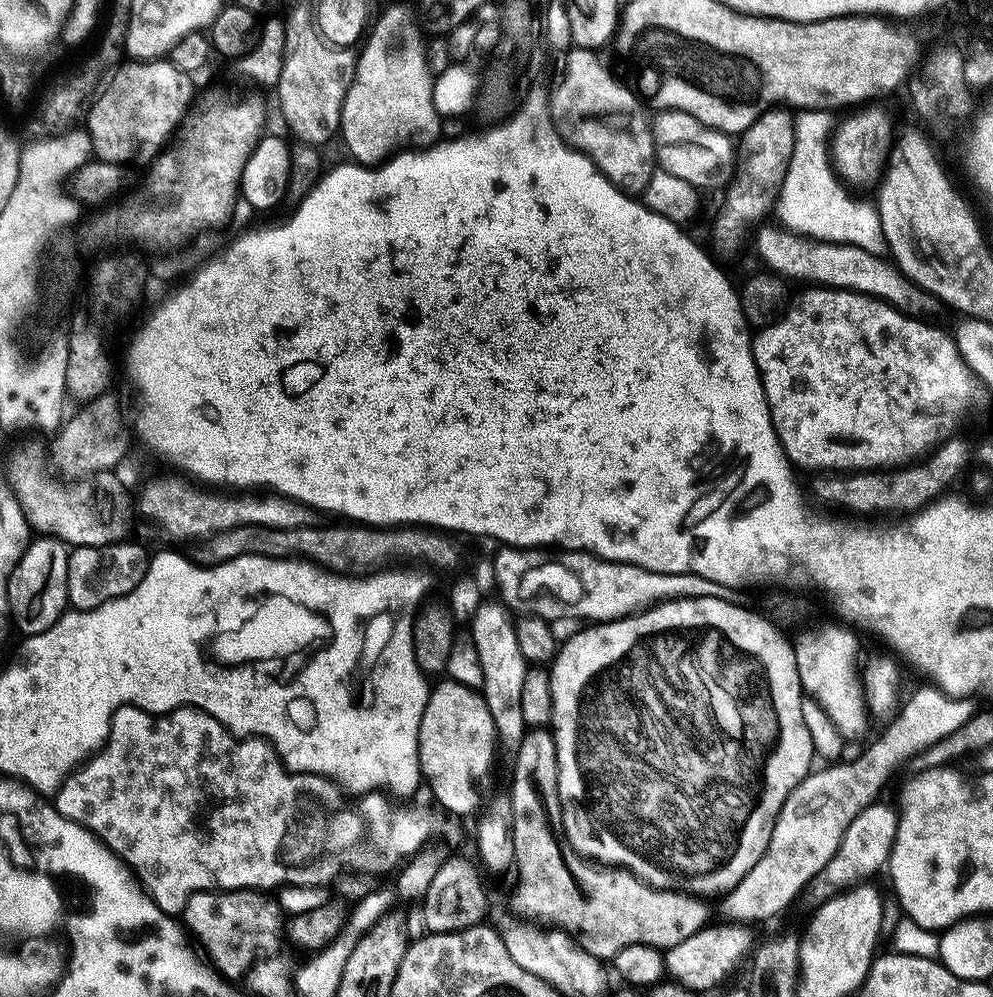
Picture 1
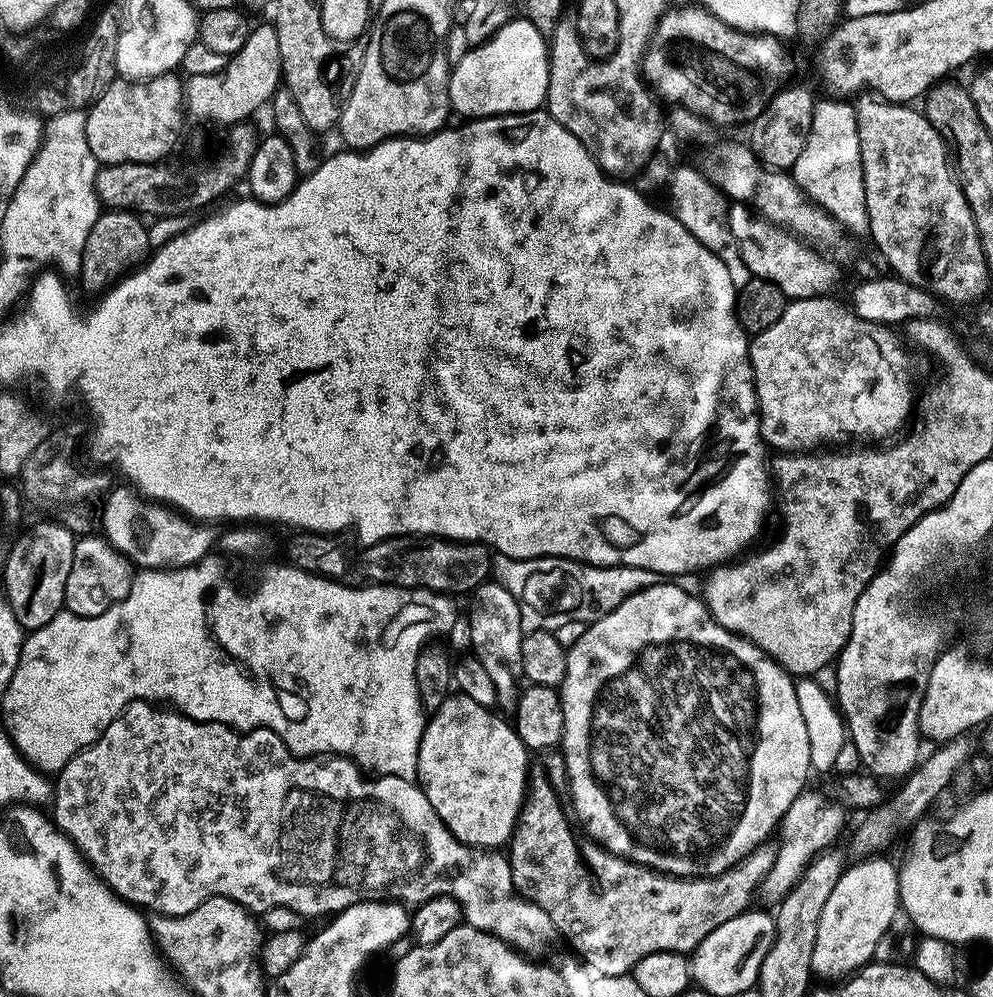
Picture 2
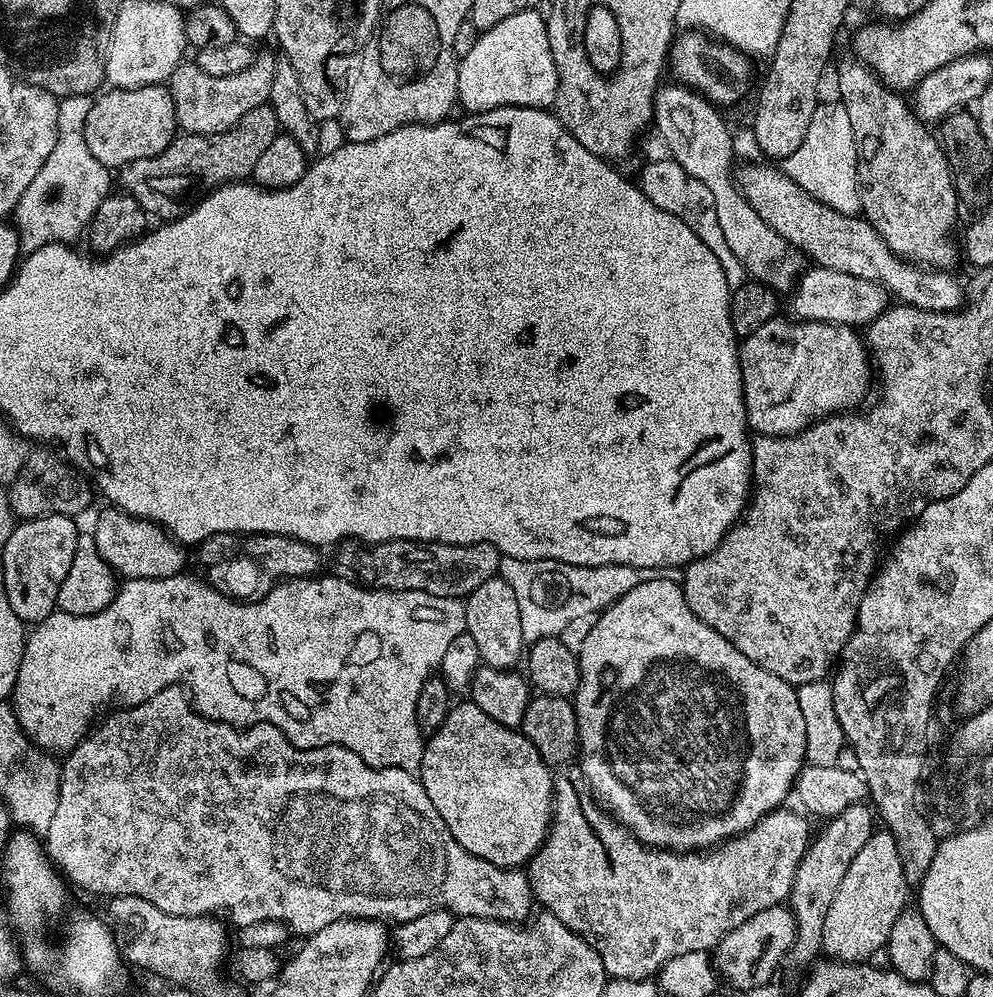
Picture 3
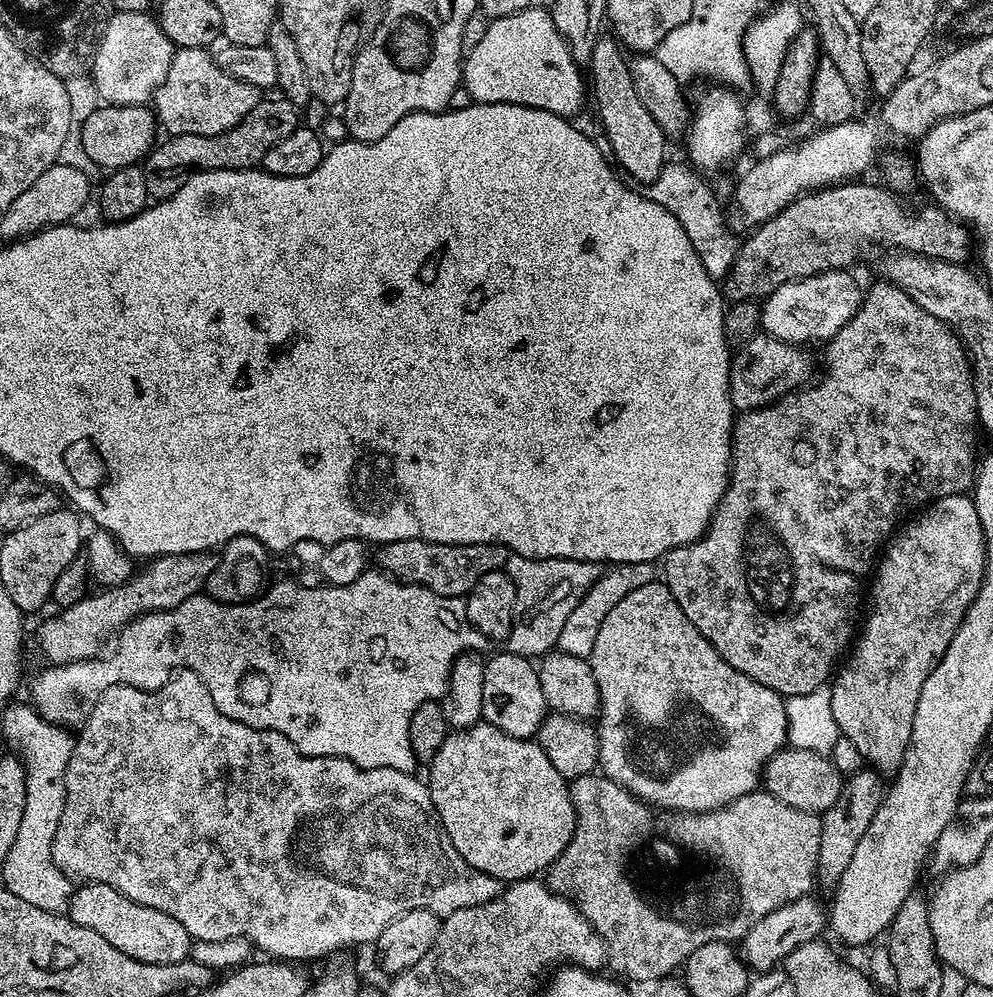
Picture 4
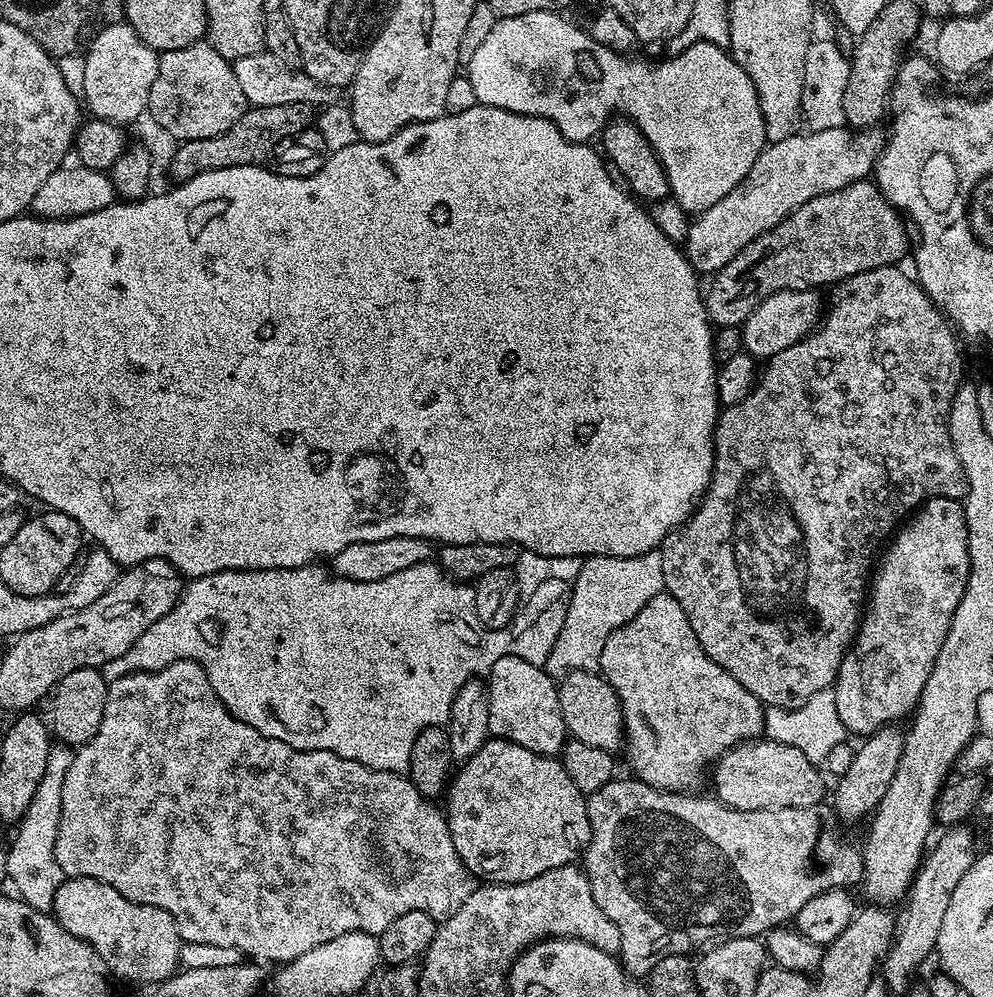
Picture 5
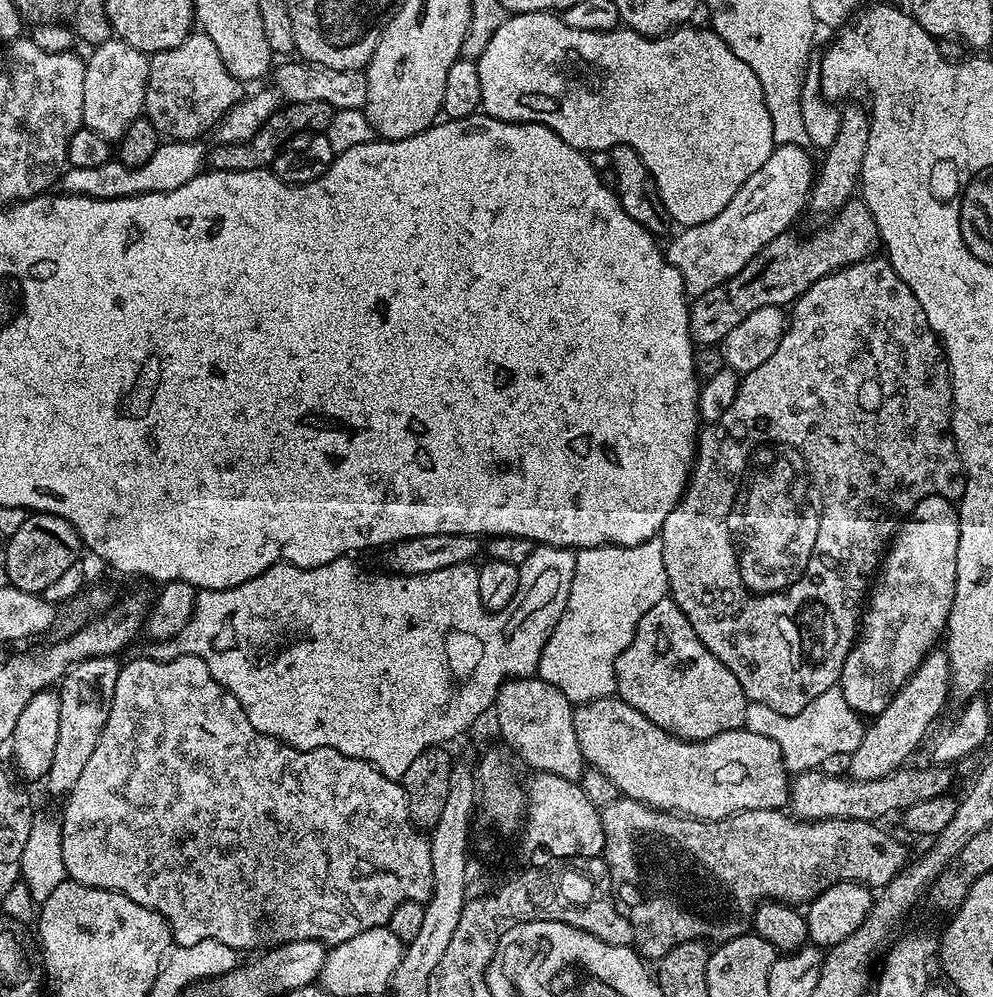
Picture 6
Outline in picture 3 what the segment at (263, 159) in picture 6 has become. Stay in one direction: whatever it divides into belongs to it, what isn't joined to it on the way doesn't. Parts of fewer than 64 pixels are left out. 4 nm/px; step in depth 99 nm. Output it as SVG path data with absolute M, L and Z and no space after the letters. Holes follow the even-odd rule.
M271 104L254 106L254 110L250 110L250 114L246 114L235 128L210 134L202 134L201 132L177 134L172 137L166 150L162 150L150 158L138 158L138 162L124 165L118 172L118 176L120 176L119 187L123 191L129 192L138 202L138 206L142 206L142 210L148 213L149 217L161 216L159 219L164 222L174 220L176 217L184 215L186 211L184 199L187 198L188 191L192 187L204 188L200 190L211 190L221 184L247 181L252 175L254 165L258 163L258 158L278 135L281 135L278 114L274 114Z

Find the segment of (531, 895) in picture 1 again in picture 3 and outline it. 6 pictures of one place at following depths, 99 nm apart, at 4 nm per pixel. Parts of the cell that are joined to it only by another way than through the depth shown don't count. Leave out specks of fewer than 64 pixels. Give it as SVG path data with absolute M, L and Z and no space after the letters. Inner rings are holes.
M579 763L559 765L552 778L552 818L539 848L526 865L535 903L554 914L596 951L600 967L618 980L647 980L670 958L687 952L708 952L727 932L767 908L783 905L794 886L794 874L810 843L808 824L788 806L767 812L753 828L707 850L674 852L646 847L613 820L594 799Z

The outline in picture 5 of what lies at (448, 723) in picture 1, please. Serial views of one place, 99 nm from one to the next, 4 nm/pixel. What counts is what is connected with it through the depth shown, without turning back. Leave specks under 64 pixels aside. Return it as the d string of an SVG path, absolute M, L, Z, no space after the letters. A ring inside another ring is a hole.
M489 738L469 760L463 761L455 769L454 775L451 777L446 789L447 796L448 808L446 807L446 815L448 818L450 838L454 842L454 850L458 854L460 861L468 867L468 871L480 882L487 882L489 884L530 882L530 878L538 878L538 874L546 874L546 870L554 870L555 868L561 868L567 864L579 861L592 837L592 827L590 826L590 814L588 813L586 796L580 792L578 786L574 786L573 779L567 774L561 761L550 756L538 754L534 750L526 750L526 746L518 746L509 740Z

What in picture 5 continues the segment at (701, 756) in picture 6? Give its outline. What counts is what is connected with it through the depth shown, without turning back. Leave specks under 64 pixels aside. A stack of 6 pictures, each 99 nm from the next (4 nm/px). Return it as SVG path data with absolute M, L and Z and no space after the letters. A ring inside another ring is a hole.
M570 672L559 681L558 702L562 706L562 718L567 735L573 740L597 747L609 753L621 747L624 740L624 715L620 709L618 694L596 672ZM757 738L736 745L723 752L714 765L716 771L715 799L738 810L766 810L767 808L804 809L806 806L823 801L824 782L817 771L817 765L811 763L801 750L769 738Z

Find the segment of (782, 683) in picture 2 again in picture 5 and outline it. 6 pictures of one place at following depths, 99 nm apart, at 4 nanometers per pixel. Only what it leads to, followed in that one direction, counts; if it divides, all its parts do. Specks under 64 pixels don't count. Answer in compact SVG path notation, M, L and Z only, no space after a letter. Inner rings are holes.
M665 591L659 592L654 598L650 598L650 602L646 602L646 606L642 606L638 610L638 614L634 614L634 618L630 618L630 622L626 622L618 630L614 630L614 634L610 634L610 638L606 638L606 646L602 646L602 658L598 672L608 685L616 691L620 699L620 709L624 715L626 748L628 744L628 764L632 767L631 775L644 784L662 789L663 792L688 794L699 789L696 787L699 786L700 779L704 776L704 767L707 764L708 767L715 765L723 752L730 751L738 744L757 739L765 731L765 705L761 704L758 698L754 698L754 694L750 694L750 690L746 690L746 686L742 686L742 682L738 682L726 670L722 670L722 666L718 666L718 662L714 662L705 654L698 638L694 638L694 630L686 618L682 606L678 606L678 602L674 602L674 598Z

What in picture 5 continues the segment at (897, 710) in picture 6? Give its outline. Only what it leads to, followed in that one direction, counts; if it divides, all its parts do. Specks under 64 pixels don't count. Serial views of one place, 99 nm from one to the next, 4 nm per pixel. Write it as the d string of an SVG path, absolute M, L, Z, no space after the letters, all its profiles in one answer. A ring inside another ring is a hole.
M899 727L879 728L863 741L864 744L852 756L852 761L844 768L840 781L836 784L836 804L834 815L837 821L856 824L867 817L886 798L890 782L894 782L894 770L898 770L898 758L902 758L905 733Z

